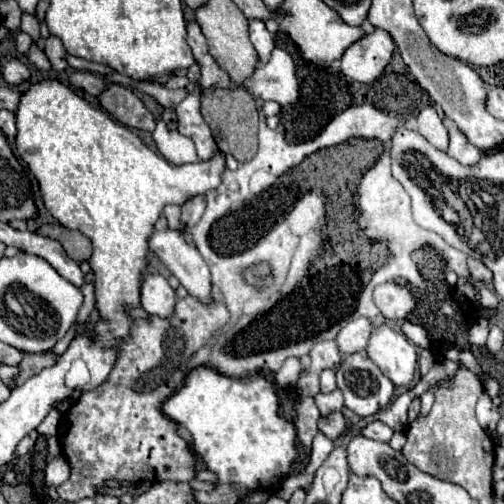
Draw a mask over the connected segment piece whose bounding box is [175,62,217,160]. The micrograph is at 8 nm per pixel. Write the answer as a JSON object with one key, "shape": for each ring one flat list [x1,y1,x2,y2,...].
{"shape":[[193,62,188,68,187,77,195,82,195,90,175,110,179,118,179,132,195,142,197,154,201,160,211,160,217,154,217,146,215,146,209,126,205,126,205,120,201,118,201,112,199,112,199,100,201,100,199,98,201,94,199,74,201,74,201,68,197,62]]}

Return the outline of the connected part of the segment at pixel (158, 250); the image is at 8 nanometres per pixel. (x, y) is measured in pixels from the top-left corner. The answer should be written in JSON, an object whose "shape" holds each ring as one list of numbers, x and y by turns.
{"shape":[[155,230,149,236,149,250,167,266,189,294,211,302,211,274,193,244,187,244,181,230]]}

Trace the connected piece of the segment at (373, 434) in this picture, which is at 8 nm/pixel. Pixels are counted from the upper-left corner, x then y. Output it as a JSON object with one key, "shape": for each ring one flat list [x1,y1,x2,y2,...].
{"shape":[[371,422,371,426,367,426,363,430,363,436,371,438,371,440,381,440,381,442,389,442,391,436,393,436,393,430,383,424,383,422]]}

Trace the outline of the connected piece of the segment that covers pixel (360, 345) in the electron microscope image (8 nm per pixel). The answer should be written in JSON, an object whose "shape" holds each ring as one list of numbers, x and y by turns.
{"shape":[[359,318,355,322,349,322,337,334,337,346,339,346,341,354,353,354,353,352,365,350,369,334,371,334,371,322,367,318]]}

